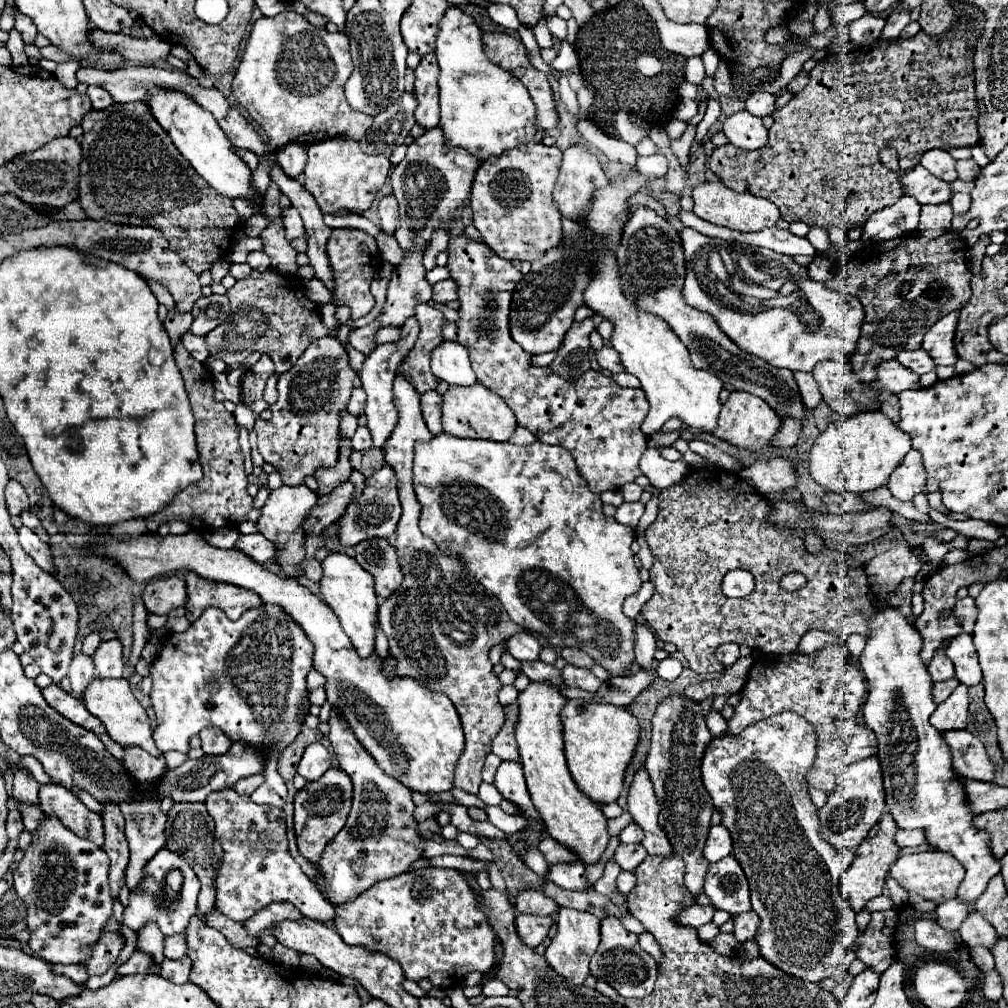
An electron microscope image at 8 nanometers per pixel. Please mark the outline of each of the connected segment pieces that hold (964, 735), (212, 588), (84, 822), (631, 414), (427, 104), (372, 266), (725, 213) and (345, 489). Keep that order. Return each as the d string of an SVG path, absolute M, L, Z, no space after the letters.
M946 731L942 733L950 753L952 753L952 767L958 775L976 779L976 781L992 781L994 767L982 747L980 739L970 731Z
M186 573L186 587L188 587L188 601L186 601L188 621L196 621L208 607L218 607L232 621L236 621L244 611L262 605L260 597L254 591L236 585L206 581L192 573Z
M58 783L40 785L40 809L46 815L56 815L64 827L72 833L94 841L98 847L104 845L104 825L102 817L90 809L72 793Z
M464 233L452 235L448 245L448 271L450 277L458 285L458 301L460 319L458 325L458 341L470 351L472 369L480 383L484 383L492 393L500 395L506 405L514 411L518 425L526 427L532 435L536 435L538 441L550 443L550 445L562 445L566 447L578 465L580 475L586 479L590 491L604 493L604 491L620 491L622 485L636 481L636 477L642 473L638 467L640 457L644 455L648 447L648 437L642 431L642 421L648 415L648 399L640 389L626 389L612 381L612 377L606 377L598 371L586 371L578 379L570 381L552 371L552 367L536 367L532 365L532 355L522 351L518 343L510 335L510 301L512 291L516 283L522 279L522 273L508 261L498 257L488 245L478 243Z
M424 55L420 59L420 65L416 67L416 83L414 83L414 95L418 99L416 107L416 121L430 129L436 127L440 121L440 105L438 105L438 63L436 55Z
M332 229L332 235L326 245L326 253L334 273L334 303L348 305L352 309L352 319L364 317L374 307L370 283L380 265L380 251L376 239L360 229Z
M720 179L716 181L704 181L694 187L692 191L694 197L694 213L714 225L722 225L728 229L736 231L762 231L766 227L774 227L780 219L778 207L764 199L764 197L754 197L752 193L736 193L734 189L728 189Z
M348 479L342 485L338 485L330 495L322 497L314 511L310 511L310 515L306 517L304 523L304 533L306 535L318 535L318 531L322 531L324 527L328 527L330 523L334 523L336 519L340 519L340 515L346 511L346 507L352 503L356 493L354 483Z

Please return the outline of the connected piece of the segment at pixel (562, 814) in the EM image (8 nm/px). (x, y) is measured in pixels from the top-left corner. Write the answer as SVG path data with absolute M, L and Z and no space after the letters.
M530 681L530 685L518 693L520 713L516 721L516 741L520 749L520 763L524 767L532 803L544 819L550 837L570 847L584 863L596 863L610 839L606 833L608 819L594 801L586 799L578 791L572 777L568 775L560 723L560 711L564 709L566 701L568 699L562 695L562 689L546 681Z

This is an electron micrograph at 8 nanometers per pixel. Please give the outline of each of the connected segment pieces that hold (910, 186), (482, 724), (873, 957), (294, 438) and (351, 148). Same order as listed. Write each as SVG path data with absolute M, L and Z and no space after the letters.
M914 165L906 173L904 173L904 169L896 169L896 173L904 187L904 193L914 197L920 205L944 203L944 201L950 201L950 197L952 197L948 183L930 175L922 165Z
M396 373L394 379L394 405L398 411L398 423L386 441L384 459L398 475L402 517L396 527L394 547L398 551L400 567L404 569L404 583L402 591L398 589L396 595L390 595L390 599L380 605L378 619L388 637L390 651L398 659L396 675L414 675L432 691L446 693L456 705L466 745L454 769L454 787L476 795L482 783L480 771L484 757L490 753L492 739L504 723L504 711L496 697L500 681L492 673L488 649L506 641L512 633L518 633L520 627L510 621L506 609L498 599L494 599L494 595L462 571L458 559L444 555L432 539L420 533L420 503L412 489L412 457L414 443L430 441L432 433L420 413L420 393L400 373Z
M876 911L872 913L868 927L858 935L858 947L856 947L856 957L866 965L872 965L874 971L878 973L886 971L886 967L897 959L892 939L886 937L882 929L884 929L884 913Z
M330 335L312 341L290 371L278 375L278 401L266 405L262 391L266 379L276 375L274 363L262 355L254 367L246 369L242 379L242 403L252 409L258 433L258 451L266 463L274 465L286 485L300 485L306 475L318 467L334 467L340 449L340 411L346 409L356 371L350 365L342 343Z
M330 139L308 147L308 165L304 169L304 187L312 193L324 213L348 209L352 213L366 211L380 187L386 183L390 161L384 155L366 155L358 141Z

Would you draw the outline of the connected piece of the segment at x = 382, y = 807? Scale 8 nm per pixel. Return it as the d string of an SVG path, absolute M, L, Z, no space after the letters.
M330 713L330 745L336 753L340 769L346 771L354 783L354 803L342 831L330 839L322 859L316 867L316 883L332 905L354 901L362 891L370 889L382 879L392 879L422 859L426 849L426 837L418 833L418 821L414 819L412 791L388 777L372 759L370 753L358 743L356 735L346 727L344 719Z

